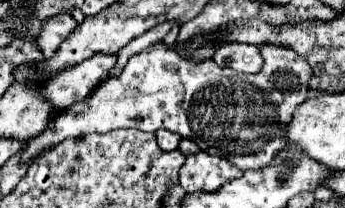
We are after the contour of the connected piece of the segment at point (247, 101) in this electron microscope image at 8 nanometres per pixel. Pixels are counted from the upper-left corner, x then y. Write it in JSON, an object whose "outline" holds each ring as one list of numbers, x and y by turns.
{"outline":[[155,43,131,57,119,77,97,87,85,101,57,113,43,133,27,139,21,151,21,163,27,163,67,137,135,127,141,131,169,129,195,141,201,151,223,157,243,171,261,169,285,147,283,133,295,107,305,101,311,67,295,51,283,47,263,45,259,51,265,59,263,69,255,75,245,75,221,69,213,59,195,63,179,57,171,47]]}

